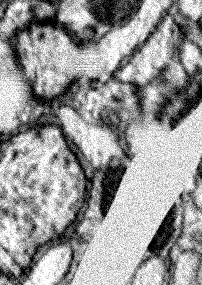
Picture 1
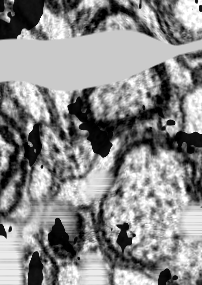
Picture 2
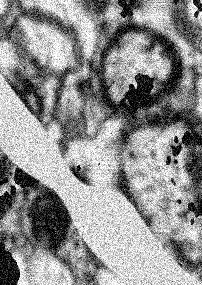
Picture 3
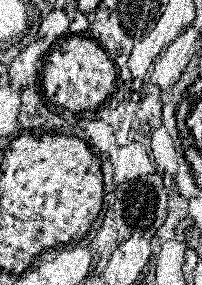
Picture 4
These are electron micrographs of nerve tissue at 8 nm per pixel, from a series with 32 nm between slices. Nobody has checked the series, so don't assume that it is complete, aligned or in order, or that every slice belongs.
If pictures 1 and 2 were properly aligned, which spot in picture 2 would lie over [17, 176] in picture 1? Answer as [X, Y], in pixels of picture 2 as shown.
[167, 206]

